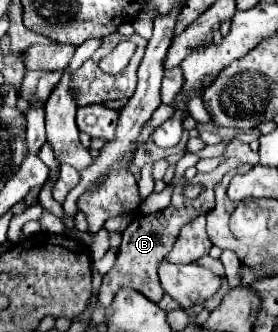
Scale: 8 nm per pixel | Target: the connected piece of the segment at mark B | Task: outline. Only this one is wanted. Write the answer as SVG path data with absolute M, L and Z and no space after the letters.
M234 139L234 141L230 141L230 145L226 149L226 159L212 173L204 173L204 175L198 173L194 177L194 183L196 185L200 183L204 187L202 193L196 199L186 199L184 197L184 185L188 185L186 179L182 179L182 181L172 179L172 183L174 183L172 203L164 211L158 211L154 215L136 215L136 219L122 233L122 245L120 245L118 259L114 263L114 267L102 279L102 287L100 287L100 295L98 295L98 301L100 301L102 307L108 307L112 303L112 297L116 295L116 291L120 287L132 287L132 289L140 291L142 295L146 295L154 303L158 303L164 297L164 289L160 287L158 273L156 273L158 263L168 255L168 251L172 251L172 245L174 245L182 225L188 223L190 219L198 217L200 213L208 213L214 207L214 185L220 183L222 175L226 175L230 169L234 169L242 163L256 165L258 163L258 153L252 153L246 143L240 143L240 141Z

